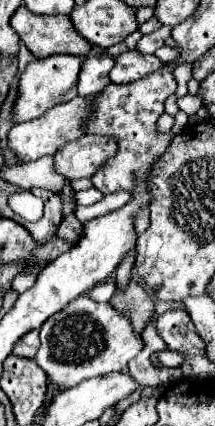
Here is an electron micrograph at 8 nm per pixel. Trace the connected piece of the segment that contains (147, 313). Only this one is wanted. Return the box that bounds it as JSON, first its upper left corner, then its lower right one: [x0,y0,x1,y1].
[109,278,155,336]

